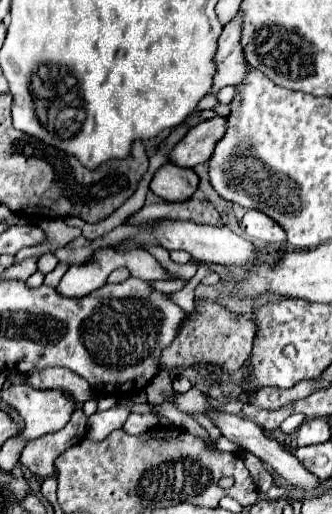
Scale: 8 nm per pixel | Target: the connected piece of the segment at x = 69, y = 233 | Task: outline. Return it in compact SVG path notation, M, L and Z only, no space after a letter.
M54 219L54 221L42 221L40 227L46 233L46 241L40 243L38 247L26 247L16 255L16 262L20 263L22 259L30 259L30 257L40 257L44 253L54 253L62 247L66 247L72 239L80 237L82 231L78 227L68 227L62 219Z

